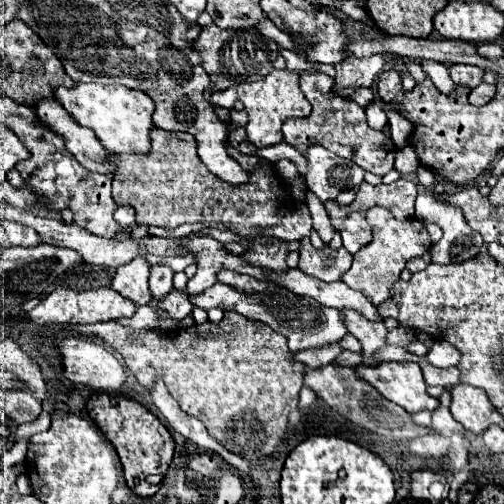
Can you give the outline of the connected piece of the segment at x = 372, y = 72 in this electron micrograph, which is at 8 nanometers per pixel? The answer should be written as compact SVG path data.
M371 55L365 59L349 57L347 61L341 61L341 65L335 67L337 77L335 77L335 89L337 87L371 87L377 75L383 71L383 57L381 55Z

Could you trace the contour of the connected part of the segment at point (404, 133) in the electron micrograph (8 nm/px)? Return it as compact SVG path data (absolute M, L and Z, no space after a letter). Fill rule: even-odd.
M389 103L385 104L388 123L390 126L390 137L397 148L402 148L409 144L411 133L413 132L412 123L398 114Z

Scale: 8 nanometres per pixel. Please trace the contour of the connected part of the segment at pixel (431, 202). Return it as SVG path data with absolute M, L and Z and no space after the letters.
M421 193L415 201L415 217L419 221L435 221L441 229L443 229L443 239L431 247L431 255L433 255L433 263L443 263L443 265L451 265L451 263L463 263L467 261L469 257L475 257L481 247L483 247L483 237L479 233L475 233L459 207L453 207L445 201L439 201L435 199L433 195L427 195L427 193Z

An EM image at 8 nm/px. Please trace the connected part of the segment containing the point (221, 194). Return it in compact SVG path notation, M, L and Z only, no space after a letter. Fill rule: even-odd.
M153 127L153 131L151 131L151 145L153 145L153 153L149 153L147 157L143 157L143 155L111 155L113 157L113 163L119 167L119 171L113 175L113 201L117 203L117 205L131 205L135 211L137 211L137 221L139 221L139 225L161 225L161 227L167 227L167 229L173 229L173 227L179 227L179 225L183 225L183 223L193 223L193 221L223 221L231 231L235 231L235 233L239 233L239 235L259 235L259 227L273 227L273 225L277 225L281 219L283 219L283 213L281 213L281 209L279 209L279 205L283 203L283 201L287 201L285 197L287 197L287 191L285 191L285 187L281 185L281 181L279 181L279 177L275 175L275 169L269 165L269 167L265 167L265 169L257 169L257 171L253 171L251 173L251 181L247 183L247 185L227 185L225 181L219 181L213 173L209 173L209 169L199 161L199 155L197 155L197 141L195 141L195 137L191 137L189 133L163 133L163 129L159 129L159 127Z

